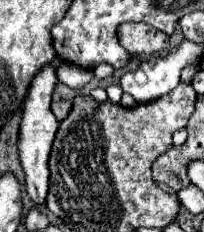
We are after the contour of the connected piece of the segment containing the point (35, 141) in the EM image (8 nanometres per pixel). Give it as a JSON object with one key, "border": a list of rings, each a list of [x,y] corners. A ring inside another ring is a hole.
{"border":[[[44,65],[28,89],[28,95],[24,101],[24,117],[20,123],[20,141],[18,141],[20,163],[26,173],[28,197],[32,199],[32,203],[36,207],[46,205],[46,195],[48,195],[48,179],[50,179],[48,157],[50,157],[50,147],[52,147],[52,141],[54,141],[54,135],[58,129],[58,121],[56,121],[54,113],[50,111],[50,97],[52,97],[56,83],[58,83],[58,79],[54,73],[54,65]]]}

